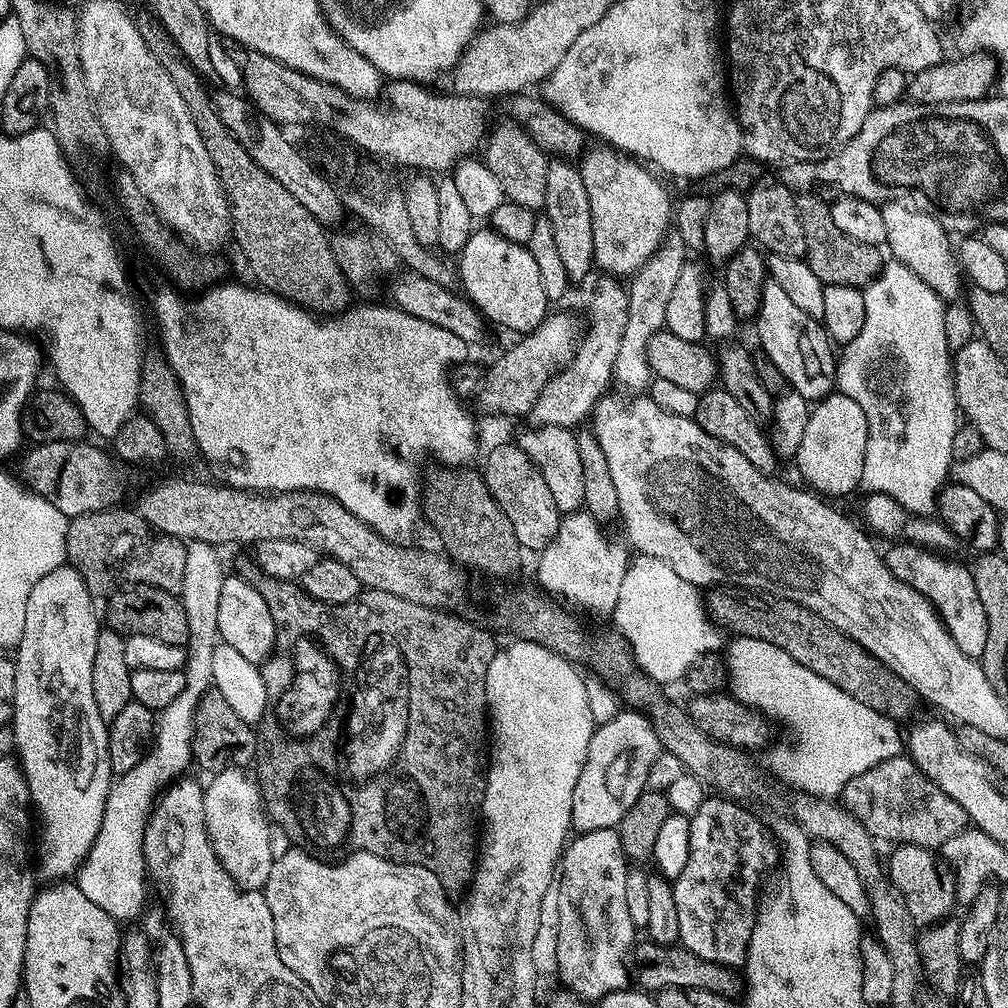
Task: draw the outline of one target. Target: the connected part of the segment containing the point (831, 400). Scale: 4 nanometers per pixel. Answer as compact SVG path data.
M843 394L825 396L809 411L802 446L798 446L794 457L794 465L805 480L803 483L813 493L825 497L848 496L855 488L859 489L862 466L866 462L867 437L866 414L854 398Z

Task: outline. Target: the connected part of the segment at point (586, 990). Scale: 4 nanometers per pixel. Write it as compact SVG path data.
M603 828L582 832L577 840L567 845L558 865L558 962L556 972L565 989L581 1000L595 1002L611 992L627 989L630 968L624 965L624 955L632 948L638 929L626 910L626 874L630 861L622 850L620 834L616 828Z

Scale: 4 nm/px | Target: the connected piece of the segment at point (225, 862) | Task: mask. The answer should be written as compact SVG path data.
M240 766L221 768L204 788L204 821L214 854L238 887L245 890L263 889L270 878L274 859L269 817L262 803L260 785L255 775L247 776Z

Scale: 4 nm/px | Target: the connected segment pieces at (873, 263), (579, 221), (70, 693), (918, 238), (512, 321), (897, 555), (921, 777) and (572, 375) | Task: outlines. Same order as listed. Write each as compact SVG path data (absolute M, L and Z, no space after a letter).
M803 193L797 197L796 209L799 210L803 233L807 238L805 261L824 284L854 286L858 289L868 287L883 268L883 251L877 245L855 242L842 234L830 215L830 208L831 205L818 197L817 193Z
M572 162L549 163L546 174L546 202L542 209L554 226L558 254L566 266L569 281L584 280L596 263L594 254L594 222L590 216L590 197L586 195L586 182L582 182L579 167Z
M65 562L59 568L50 570L50 574L46 574L46 578L38 578L38 582L34 582L34 590L30 590L30 598L26 598L26 626L22 626L22 638L14 649L16 674L14 676L14 694L10 701L13 710L10 727L16 739L15 755L18 757L18 763L28 783L28 798L38 817L38 828L40 824L41 864L39 860L38 868L39 871L41 868L52 882L71 877L90 854L94 840L98 836L99 827L102 826L103 810L106 809L108 792L114 781L114 773L110 766L110 750L108 749L108 724L104 716L98 714L98 705L94 703L94 682L92 681L94 650L98 647L98 634L102 631L102 624L101 621L100 624L96 621L96 608L92 604L95 604L94 598L77 568Z
M903 202L883 205L882 222L886 222L886 248L888 252L892 251L891 259L914 270L914 274L918 274L918 278L922 278L922 282L926 282L926 286L930 286L930 290L934 290L934 294L938 294L941 300L959 301L962 296L962 269L954 244L948 241L948 229L943 228L931 212L920 212Z
M491 227L481 228L484 228L481 232L480 229L473 231L472 237L462 245L464 253L458 256L463 295L471 300L489 325L509 328L515 334L530 333L550 312L550 301L542 288L538 265L525 245L502 238Z
M905 542L896 544L889 552L883 553L886 566L898 582L906 582L918 594L922 594L940 613L945 628L954 638L958 650L971 660L980 660L986 650L986 610L982 610L982 598L978 598L978 586L974 586L972 569L966 563L951 564L948 560L939 560L939 555L925 550L921 545Z
M907 754L886 758L846 782L842 807L851 816L857 816L877 841L894 840L897 845L913 844L929 850L939 850L970 824L966 810L962 810L950 794L930 782Z
M604 278L588 304L589 324L586 324L586 331L576 349L575 358L569 362L567 368L556 373L550 382L546 382L542 394L538 394L534 402L530 413L533 425L575 429L591 417L597 402L605 395L607 388L604 387L613 381L618 346L622 346L627 318L627 287L619 279Z

